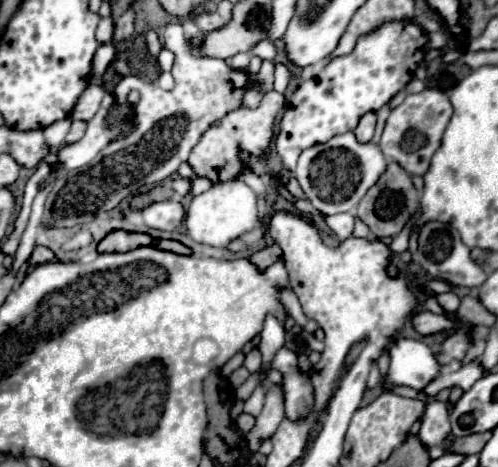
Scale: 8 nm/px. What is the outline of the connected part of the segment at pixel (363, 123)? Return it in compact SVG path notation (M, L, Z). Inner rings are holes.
M367 112L361 116L357 128L353 130L357 140L359 142L369 142L373 138L373 132L375 132L375 124L377 124L377 114L375 112Z

